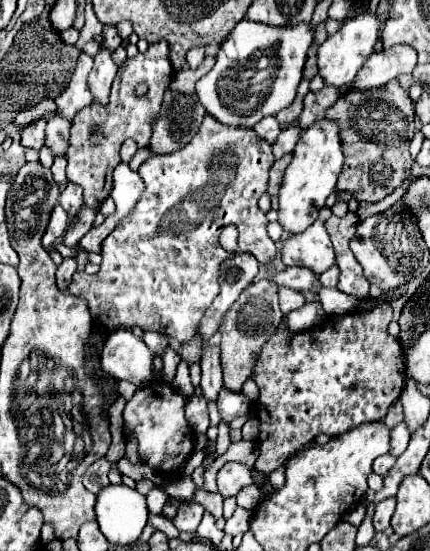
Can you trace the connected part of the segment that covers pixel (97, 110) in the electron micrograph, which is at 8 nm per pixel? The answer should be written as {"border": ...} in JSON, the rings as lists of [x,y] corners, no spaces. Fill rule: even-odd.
{"border":[[[165,40],[149,44],[149,50],[145,54],[137,54],[135,58],[127,58],[123,66],[117,70],[113,88],[111,88],[111,100],[107,106],[101,104],[91,104],[85,110],[81,110],[73,124],[71,124],[71,138],[69,138],[69,152],[67,152],[67,178],[69,182],[77,184],[83,188],[85,196],[85,206],[97,208],[113,188],[113,170],[121,162],[119,158],[119,148],[121,144],[131,138],[137,142],[137,146],[147,146],[151,138],[151,124],[153,118],[161,110],[161,98],[167,88],[167,84],[173,78],[173,68],[169,60],[169,44]],[[139,82],[145,82],[149,86],[147,96],[139,98],[135,96],[135,86]],[[93,126],[99,128],[101,140],[95,142],[91,140]]]}

